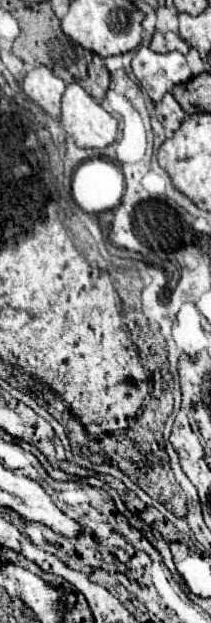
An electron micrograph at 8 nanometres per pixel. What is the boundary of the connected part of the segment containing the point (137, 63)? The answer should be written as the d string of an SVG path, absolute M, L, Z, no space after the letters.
M148 43L140 45L132 61L132 71L154 103L160 103L164 93L170 93L176 85L188 83L194 77L182 53L160 55L150 51Z

